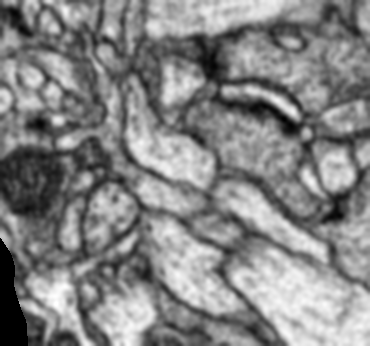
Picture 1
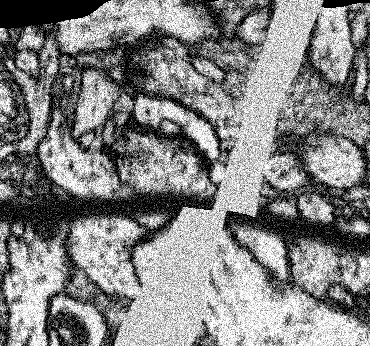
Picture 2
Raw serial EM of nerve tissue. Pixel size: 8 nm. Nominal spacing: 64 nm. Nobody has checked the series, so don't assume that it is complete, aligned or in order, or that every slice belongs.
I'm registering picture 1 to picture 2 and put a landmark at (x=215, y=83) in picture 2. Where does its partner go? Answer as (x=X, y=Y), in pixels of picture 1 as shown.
(x=295, y=51)

